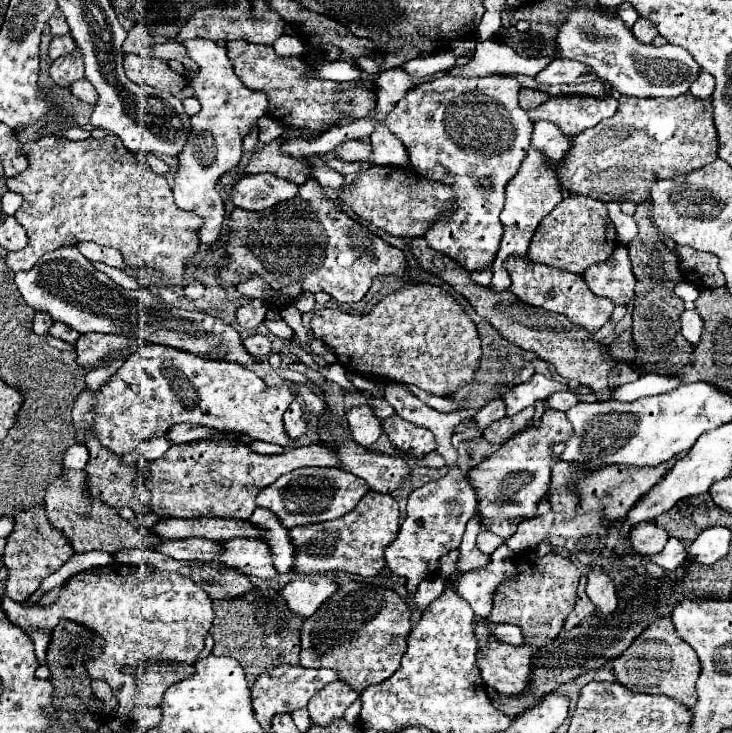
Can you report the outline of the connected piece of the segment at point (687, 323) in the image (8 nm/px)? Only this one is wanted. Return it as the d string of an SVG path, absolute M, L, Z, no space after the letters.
M684 310L680 316L680 326L682 326L682 336L690 344L698 344L702 336L702 318L696 310Z

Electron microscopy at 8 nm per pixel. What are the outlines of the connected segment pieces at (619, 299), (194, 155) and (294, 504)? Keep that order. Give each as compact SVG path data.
M618 246L618 250L614 250L606 262L590 266L590 270L584 274L584 280L596 296L606 296L614 300L614 304L628 304L634 296L636 284L628 250Z
M192 38L184 42L188 56L200 66L190 86L202 106L198 114L192 116L192 134L186 150L178 154L174 200L182 210L198 214L204 224L198 230L200 244L212 244L218 240L224 222L224 200L216 190L216 180L222 172L238 166L242 156L242 138L256 126L256 120L268 114L268 94L262 90L246 88L232 70L232 62L226 56L226 48L220 48L212 40Z
M298 468L294 472L284 474L274 484L266 486L258 498L256 504L268 510L274 510L274 514L280 518L282 526L294 528L300 524L314 524L314 522L326 522L340 518L354 510L354 506L362 500L362 496L370 488L362 478L346 472L346 470L332 470L332 468Z

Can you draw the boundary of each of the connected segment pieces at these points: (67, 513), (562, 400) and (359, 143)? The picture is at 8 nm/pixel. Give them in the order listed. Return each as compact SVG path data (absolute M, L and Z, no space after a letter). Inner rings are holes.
M64 470L62 478L46 490L44 506L46 506L48 522L56 530L66 534L68 542L76 552L102 550L102 552L114 554L114 552L132 550L132 548L148 548L148 546L154 548L164 542L158 534L152 534L152 532L144 534L140 526L134 526L128 520L124 520L116 508L104 504L100 498L92 498L90 486L88 486L88 474L84 470Z
M556 392L548 398L548 406L554 408L554 410L560 410L560 412L566 412L570 406L574 406L578 402L578 396L574 394L568 394L568 392Z
M350 140L334 150L334 156L346 162L370 162L372 144L370 140Z

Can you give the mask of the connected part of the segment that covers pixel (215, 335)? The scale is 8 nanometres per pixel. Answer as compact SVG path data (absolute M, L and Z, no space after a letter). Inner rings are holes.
M62 246L44 254L28 272L16 272L14 280L28 306L32 306L36 312L50 314L54 320L68 324L80 334L130 334L146 342L182 348L198 356L210 354L210 358L224 358L238 364L254 362L254 358L242 346L238 332L234 332L220 318L214 318L206 312L170 308L158 300L152 300L154 296L144 290L122 290L114 280L98 272L76 246Z

